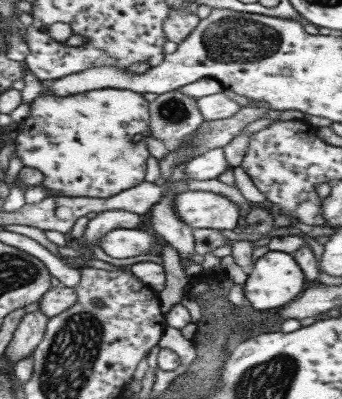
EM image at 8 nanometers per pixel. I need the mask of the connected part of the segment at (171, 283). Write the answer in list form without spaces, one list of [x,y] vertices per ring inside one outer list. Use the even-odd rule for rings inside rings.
[[[163,242],[159,254],[162,257],[162,266],[167,279],[166,284],[164,284],[164,290],[161,290],[158,295],[162,314],[166,316],[166,312],[168,312],[174,304],[180,303],[180,300],[183,297],[184,287],[190,282],[190,280],[184,278],[180,253],[178,253],[176,248]]]

